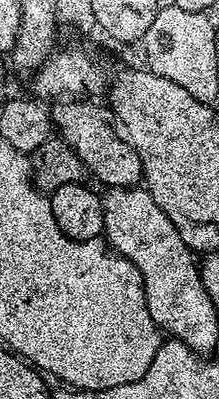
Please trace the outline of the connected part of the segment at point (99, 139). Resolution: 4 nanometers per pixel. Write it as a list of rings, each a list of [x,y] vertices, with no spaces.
[[[61,98],[52,105],[51,115],[56,135],[79,154],[85,171],[109,188],[131,188],[142,183],[139,154],[122,138],[112,110],[104,103],[92,104],[89,98]]]

